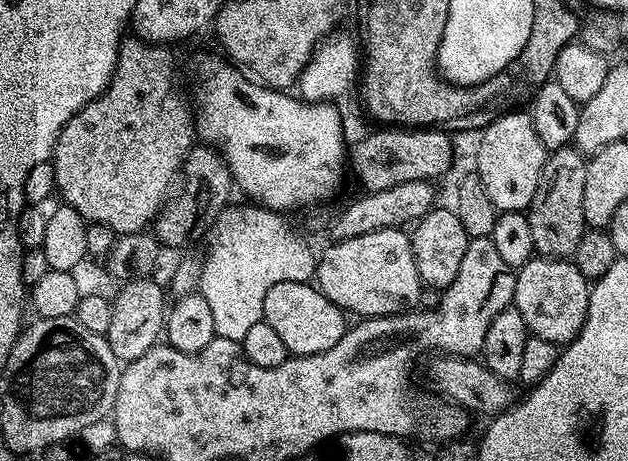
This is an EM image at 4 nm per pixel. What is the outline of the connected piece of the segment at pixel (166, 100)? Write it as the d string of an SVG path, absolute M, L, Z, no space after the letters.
M130 37L123 38L118 50L116 69L109 85L92 102L84 105L84 109L80 109L80 113L76 113L66 122L54 146L54 154L52 156L54 185L57 194L59 196L62 194L61 202L74 207L76 213L80 213L87 224L98 223L109 231L113 231L115 236L136 235L145 232L153 224L158 212L162 210L163 205L171 198L172 190L170 191L170 186L173 185L174 178L177 175L179 178L180 172L183 170L184 164L196 143L196 115L192 110L191 100L187 96L186 100L182 96L181 89L178 88L178 67L174 64L174 55L170 51L173 50L166 45L155 45L137 37L131 37L131 39Z

